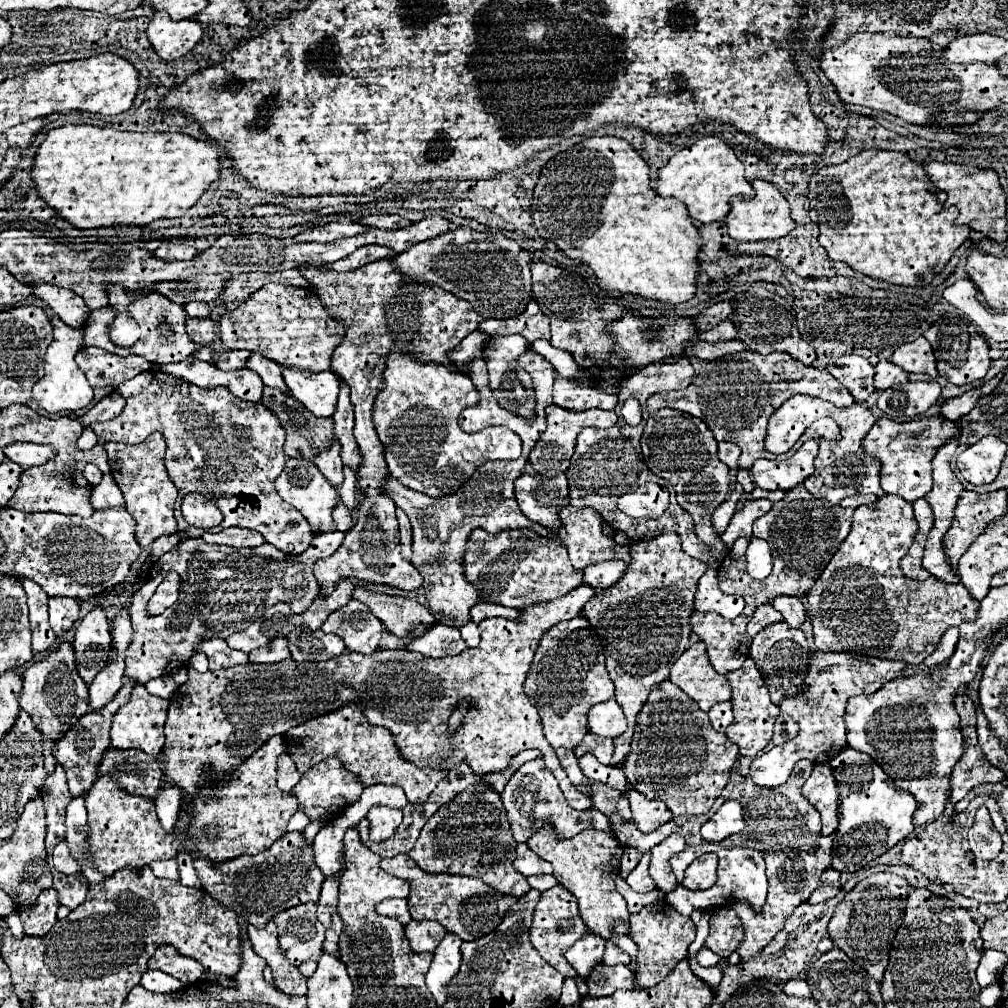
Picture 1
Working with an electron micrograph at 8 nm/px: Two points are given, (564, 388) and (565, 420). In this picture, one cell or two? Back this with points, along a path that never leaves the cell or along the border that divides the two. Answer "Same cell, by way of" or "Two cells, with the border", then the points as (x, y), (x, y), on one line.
Two cells, with the border (552, 404), (573, 411), (584, 411), (587, 409), (615, 410)

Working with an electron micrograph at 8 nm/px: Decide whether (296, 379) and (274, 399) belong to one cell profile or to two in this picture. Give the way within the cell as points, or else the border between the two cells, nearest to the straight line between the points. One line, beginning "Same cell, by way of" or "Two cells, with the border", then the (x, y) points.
Two cells, with the border (288, 393), (295, 397), (297, 401), (300, 401), (311, 413), (313, 413), (315, 417), (325, 418), (332, 416)

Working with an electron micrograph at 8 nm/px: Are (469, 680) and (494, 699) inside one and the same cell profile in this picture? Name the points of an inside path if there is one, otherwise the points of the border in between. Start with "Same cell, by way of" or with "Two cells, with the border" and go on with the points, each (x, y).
Same cell, by way of (482, 692)

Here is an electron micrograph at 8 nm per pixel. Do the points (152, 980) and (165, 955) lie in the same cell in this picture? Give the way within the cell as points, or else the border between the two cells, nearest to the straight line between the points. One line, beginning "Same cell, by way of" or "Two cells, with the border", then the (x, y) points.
Two cells, with the border (148, 969), (159, 970), (168, 973), (170, 976), (176, 977), (182, 984), (184, 984)

